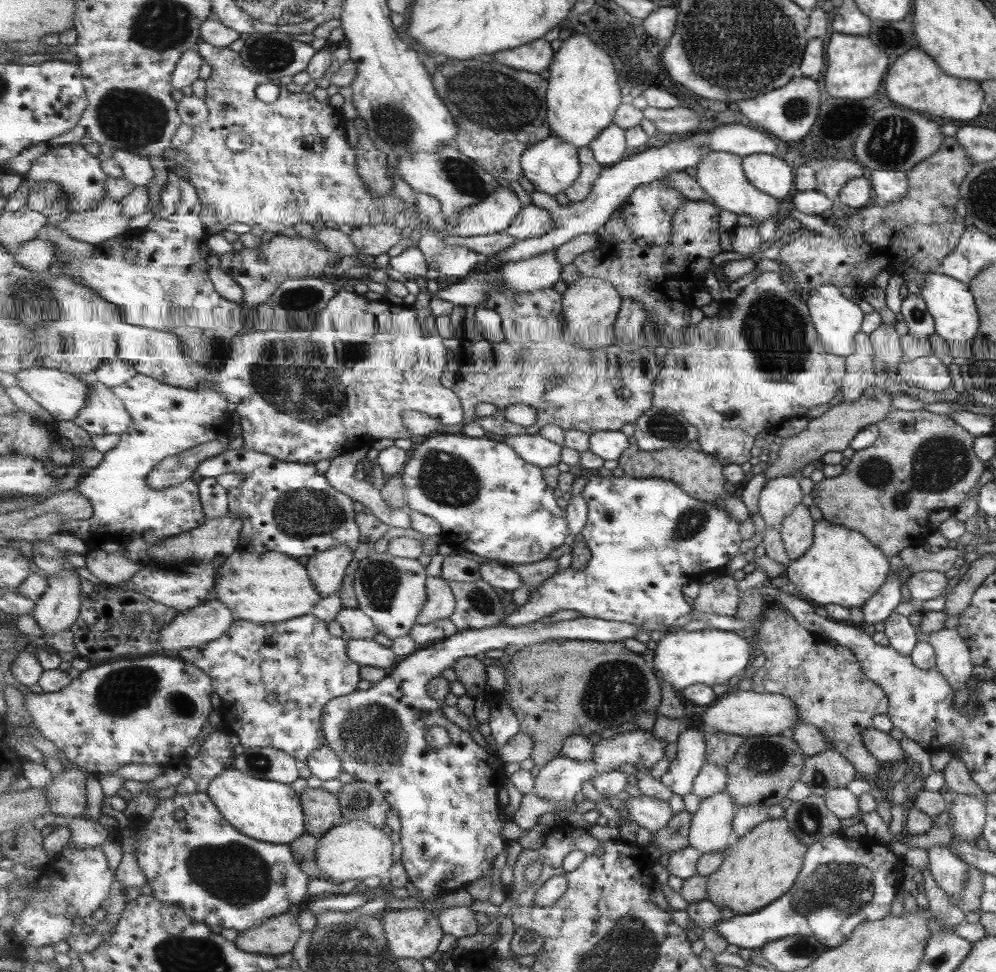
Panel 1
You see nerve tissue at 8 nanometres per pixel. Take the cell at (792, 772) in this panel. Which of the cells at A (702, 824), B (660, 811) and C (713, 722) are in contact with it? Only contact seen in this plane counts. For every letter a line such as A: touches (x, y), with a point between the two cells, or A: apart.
A: touches (731, 797)
B: apart
C: touches (766, 735)

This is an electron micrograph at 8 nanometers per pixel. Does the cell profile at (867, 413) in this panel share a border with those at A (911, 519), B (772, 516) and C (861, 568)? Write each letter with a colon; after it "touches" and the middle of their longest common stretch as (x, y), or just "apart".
A: touches (883, 418)
B: touches (781, 475)
C: apart

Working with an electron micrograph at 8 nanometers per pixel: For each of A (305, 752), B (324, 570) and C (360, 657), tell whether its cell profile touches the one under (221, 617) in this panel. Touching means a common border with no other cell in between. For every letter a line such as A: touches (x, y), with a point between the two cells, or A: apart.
A: touches (208, 642)
B: apart
C: apart

